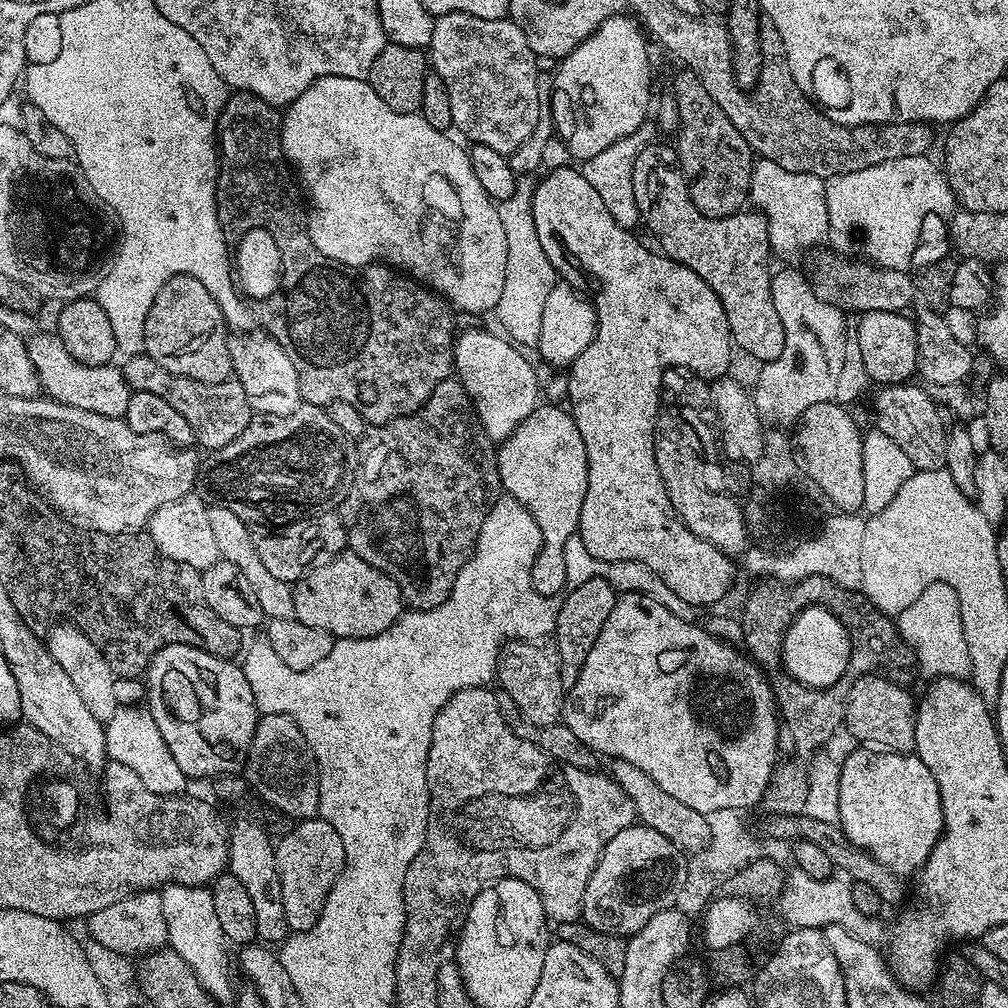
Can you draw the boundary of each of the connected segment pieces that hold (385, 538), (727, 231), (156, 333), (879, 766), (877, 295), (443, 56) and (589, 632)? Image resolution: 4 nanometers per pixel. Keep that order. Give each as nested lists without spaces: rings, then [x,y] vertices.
[[[456,378],[438,382],[438,386],[434,386],[428,401],[417,412],[399,416],[385,424],[369,427],[359,441],[356,477],[350,486],[348,496],[338,509],[338,515],[344,521],[344,529],[348,535],[348,548],[356,555],[361,556],[366,562],[370,562],[370,566],[374,566],[390,578],[394,578],[398,590],[404,595],[405,605],[409,609],[425,612],[431,608],[437,608],[442,602],[446,602],[446,598],[454,590],[454,582],[458,578],[462,566],[466,566],[466,562],[471,560],[472,554],[476,550],[476,539],[482,530],[482,522],[486,522],[490,510],[502,495],[496,454],[497,449],[494,447],[493,440],[488,437],[486,430],[476,417],[476,408],[468,396],[468,391]]]
[[[650,142],[638,154],[634,162],[634,202],[638,202],[640,219],[643,227],[654,234],[660,243],[660,251],[674,262],[694,270],[714,294],[718,294],[718,302],[722,302],[722,310],[726,314],[728,329],[732,335],[733,345],[742,347],[754,357],[767,362],[782,354],[782,346],[786,342],[786,334],[782,326],[782,318],[778,318],[778,310],[774,310],[772,301],[773,269],[768,269],[768,219],[759,210],[741,210],[726,218],[706,218],[694,206],[688,193],[688,181],[683,172],[674,163],[675,147]]]
[[[175,276],[160,287],[158,295],[146,314],[144,352],[150,358],[154,358],[154,362],[158,366],[162,366],[162,370],[166,370],[170,374],[178,374],[182,378],[194,378],[198,382],[213,384],[231,380],[234,376],[228,345],[229,335],[230,329],[224,320],[220,302],[211,297],[210,290],[206,290],[206,286],[202,286],[202,282],[198,282],[198,278]]]
[[[856,746],[840,764],[838,825],[856,847],[897,875],[908,878],[919,872],[944,833],[944,815],[938,782],[915,754]]]
[[[832,250],[827,251],[813,262],[810,271],[812,288],[818,298],[855,314],[874,310],[904,312],[907,304],[914,300],[914,280],[908,272],[893,272],[891,268],[878,268],[860,258],[849,258]]]
[[[451,12],[435,17],[430,45],[430,68],[439,74],[442,82],[446,82],[455,131],[460,131],[472,144],[490,146],[490,150],[511,154],[531,138],[539,122],[536,63],[538,57],[530,50],[526,34],[522,34],[520,27],[512,20],[474,18],[474,14],[465,12]]]
[[[599,578],[590,582],[582,582],[582,586],[571,589],[560,601],[556,631],[554,633],[554,647],[560,659],[560,673],[562,686],[567,690],[578,682],[578,674],[582,666],[586,666],[586,657],[590,650],[594,650],[594,642],[598,642],[598,633],[606,618],[610,618],[610,610],[614,610],[614,602],[618,595],[615,587],[606,580]]]

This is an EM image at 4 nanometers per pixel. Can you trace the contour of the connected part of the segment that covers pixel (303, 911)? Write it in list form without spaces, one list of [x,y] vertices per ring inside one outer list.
[[[313,818],[291,825],[293,828],[275,845],[276,865],[280,867],[282,906],[292,932],[307,932],[318,922],[322,906],[344,869],[344,847],[338,830],[330,822]]]

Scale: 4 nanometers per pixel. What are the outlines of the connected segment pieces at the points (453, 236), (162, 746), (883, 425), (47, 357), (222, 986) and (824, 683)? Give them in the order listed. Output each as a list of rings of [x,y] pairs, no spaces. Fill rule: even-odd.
[[[323,76],[318,78],[298,98],[283,109],[280,121],[280,145],[284,151],[285,161],[298,173],[299,183],[306,193],[310,207],[308,214],[308,233],[314,246],[326,258],[343,264],[349,268],[363,268],[369,264],[383,264],[393,270],[407,274],[423,287],[444,297],[453,309],[464,312],[491,313],[498,306],[502,295],[502,286],[506,286],[506,230],[502,230],[500,208],[492,197],[482,190],[482,182],[474,178],[474,166],[470,162],[468,152],[460,149],[451,140],[448,132],[439,132],[426,122],[423,116],[415,112],[395,112],[374,94],[367,79],[342,78],[341,76]]]
[[[135,704],[117,707],[114,715],[104,724],[104,737],[108,756],[115,763],[130,766],[130,770],[142,778],[142,786],[146,786],[146,790],[161,794],[180,794],[185,791],[186,778],[182,770],[178,770],[178,762],[174,762],[174,754],[170,754],[170,746],[166,746],[162,730],[158,730],[158,722],[154,722],[147,707]]]
[[[914,382],[907,384],[890,384],[879,389],[876,396],[875,427],[886,438],[894,438],[902,450],[906,450],[906,458],[910,458],[913,469],[938,470],[944,467],[946,458],[946,423],[940,417],[941,409],[928,396],[923,387],[918,388]]]
[[[51,331],[40,332],[27,341],[30,362],[34,362],[36,377],[40,380],[43,395],[66,406],[78,406],[78,410],[90,410],[103,416],[124,417],[130,389],[123,371],[112,364],[86,366],[74,358],[62,346],[59,335]],[[52,335],[52,336],[51,336]],[[36,336],[36,337],[35,337]]]
[[[169,884],[160,892],[162,909],[168,930],[167,943],[198,974],[198,980],[218,1002],[231,1001],[234,996],[232,984],[228,981],[228,956],[224,952],[212,952],[214,936],[214,902],[211,891],[204,886],[190,884]]]
[[[815,606],[804,608],[797,613],[793,619],[792,627],[782,637],[783,644],[784,664],[788,667],[787,675],[806,687],[830,687],[832,684],[838,683],[848,672],[848,663],[851,658],[851,640],[848,637],[846,626],[828,608]]]

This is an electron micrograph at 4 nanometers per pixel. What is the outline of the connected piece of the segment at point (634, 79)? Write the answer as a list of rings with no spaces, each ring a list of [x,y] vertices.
[[[621,14],[618,16],[611,16],[609,20],[603,20],[601,22],[598,26],[598,30],[594,30],[594,34],[590,34],[590,38],[586,38],[569,56],[559,61],[557,68],[560,69],[554,72],[554,79],[552,81],[552,122],[555,135],[565,144],[573,161],[583,162],[594,158],[594,154],[602,154],[602,150],[606,150],[606,146],[614,146],[614,142],[618,142],[622,138],[634,134],[639,128],[645,127],[647,120],[644,119],[650,116],[650,109],[654,104],[654,96],[652,100],[652,64],[648,61],[648,44],[644,41],[644,38],[646,39],[645,29],[641,27],[631,15]]]

